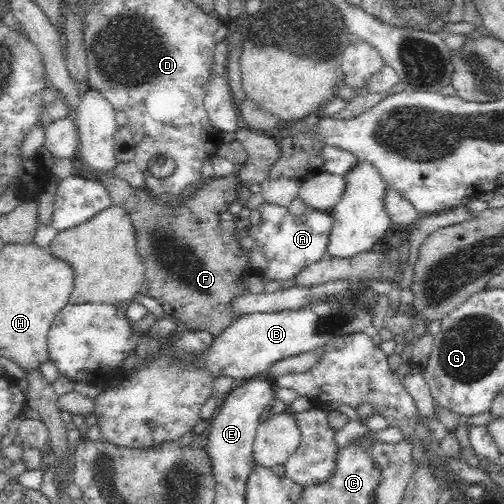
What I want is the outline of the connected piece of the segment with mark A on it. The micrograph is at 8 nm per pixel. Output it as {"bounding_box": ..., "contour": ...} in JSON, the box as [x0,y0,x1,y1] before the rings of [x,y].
{"bounding_box":[247,202,333,284],"contour":[[[263,202],[254,211],[254,214],[254,225],[247,233],[255,242],[254,248],[262,252],[268,262],[266,268],[254,271],[258,272],[263,284],[266,284],[267,281],[276,281],[276,283],[288,281],[305,266],[320,260],[327,254],[333,226],[333,219],[328,212],[308,209],[302,216],[295,217],[288,213],[287,208]]]}

